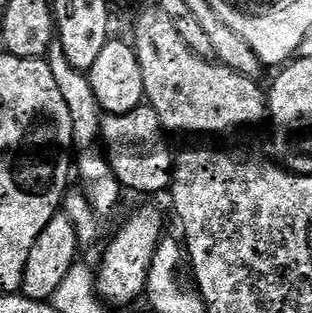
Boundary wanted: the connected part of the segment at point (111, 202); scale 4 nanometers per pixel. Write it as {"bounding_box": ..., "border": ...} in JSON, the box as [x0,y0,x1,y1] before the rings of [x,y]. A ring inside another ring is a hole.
{"bounding_box":[46,44,122,215],"border":[[[58,44],[53,45],[52,49],[46,55],[50,64],[50,72],[54,72],[54,80],[58,83],[58,89],[62,91],[62,97],[66,99],[66,108],[70,108],[70,120],[74,120],[74,143],[80,146],[84,151],[78,154],[78,178],[84,181],[82,187],[83,193],[88,199],[89,205],[96,211],[97,215],[112,214],[116,210],[116,205],[120,202],[122,187],[117,180],[107,157],[99,149],[88,150],[92,145],[101,141],[100,137],[100,119],[102,111],[98,100],[94,96],[94,88],[90,88],[88,75],[85,71],[74,68],[70,60],[66,60],[64,49]]]}

